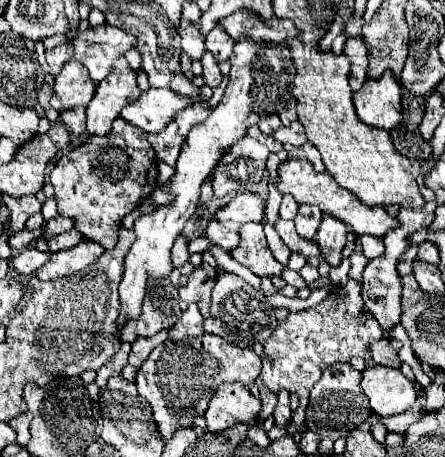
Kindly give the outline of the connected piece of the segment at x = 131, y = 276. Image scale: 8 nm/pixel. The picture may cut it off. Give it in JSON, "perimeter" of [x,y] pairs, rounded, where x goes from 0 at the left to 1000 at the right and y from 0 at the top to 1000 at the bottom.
{"perimeter":[[[537,83],[524,105],[519,123],[519,158],[515,158],[515,184],[506,193],[506,206],[497,223],[470,245],[470,258],[443,276],[429,280],[420,293],[407,341],[398,350],[398,372],[384,385],[384,394],[366,407],[353,407],[357,416],[384,420],[389,442],[371,451],[353,451],[339,468],[321,468],[303,481],[303,512],[308,525],[299,530],[285,565],[281,565],[281,595],[276,613],[267,621],[267,656],[272,656],[272,691],[267,713],[285,696],[303,696],[317,687],[317,661],[326,648],[330,604],[344,608],[375,608],[389,578],[384,578],[384,538],[393,521],[407,512],[416,486],[429,477],[447,446],[452,429],[452,403],[474,385],[483,359],[497,350],[497,337],[524,319],[524,311],[537,311],[555,298],[555,284],[564,276],[582,276],[587,258],[600,258],[604,249],[622,249],[636,241],[649,219],[658,214],[658,166],[663,144],[658,127],[645,101],[613,96],[613,92],[569,92],[560,83]]]}

